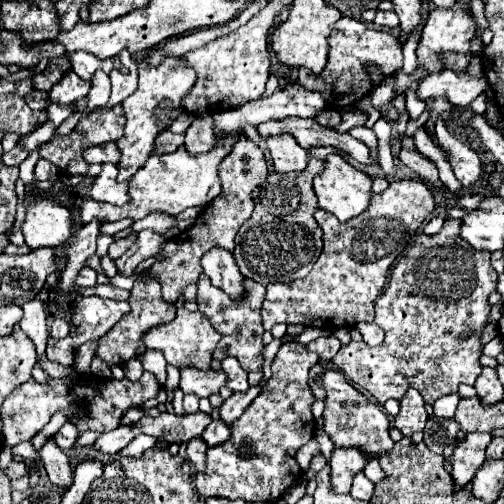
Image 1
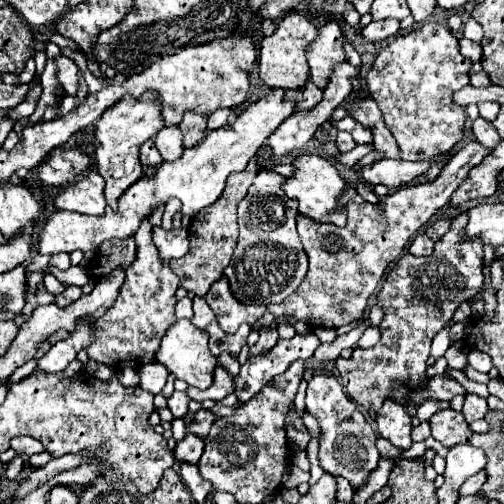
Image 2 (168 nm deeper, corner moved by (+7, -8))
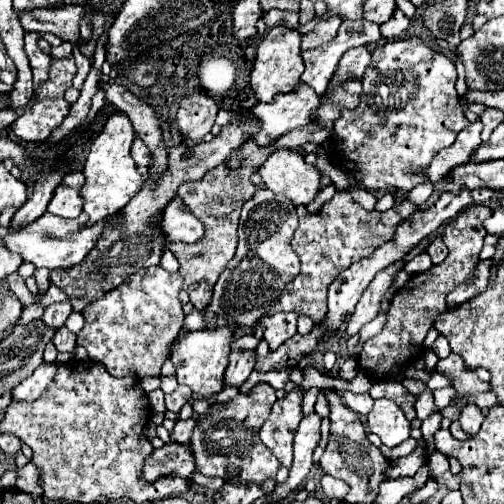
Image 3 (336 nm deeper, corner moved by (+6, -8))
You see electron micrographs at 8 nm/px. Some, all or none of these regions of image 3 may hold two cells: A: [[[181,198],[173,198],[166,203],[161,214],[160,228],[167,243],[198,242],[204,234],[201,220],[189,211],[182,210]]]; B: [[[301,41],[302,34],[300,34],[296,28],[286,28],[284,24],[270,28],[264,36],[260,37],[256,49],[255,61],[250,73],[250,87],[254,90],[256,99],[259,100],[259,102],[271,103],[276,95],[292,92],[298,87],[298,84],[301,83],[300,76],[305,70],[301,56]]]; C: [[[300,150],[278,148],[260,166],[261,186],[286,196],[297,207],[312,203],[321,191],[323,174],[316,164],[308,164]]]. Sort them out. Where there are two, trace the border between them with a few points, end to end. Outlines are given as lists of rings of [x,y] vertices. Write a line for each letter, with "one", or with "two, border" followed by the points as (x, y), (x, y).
A: one
B: one
C: one

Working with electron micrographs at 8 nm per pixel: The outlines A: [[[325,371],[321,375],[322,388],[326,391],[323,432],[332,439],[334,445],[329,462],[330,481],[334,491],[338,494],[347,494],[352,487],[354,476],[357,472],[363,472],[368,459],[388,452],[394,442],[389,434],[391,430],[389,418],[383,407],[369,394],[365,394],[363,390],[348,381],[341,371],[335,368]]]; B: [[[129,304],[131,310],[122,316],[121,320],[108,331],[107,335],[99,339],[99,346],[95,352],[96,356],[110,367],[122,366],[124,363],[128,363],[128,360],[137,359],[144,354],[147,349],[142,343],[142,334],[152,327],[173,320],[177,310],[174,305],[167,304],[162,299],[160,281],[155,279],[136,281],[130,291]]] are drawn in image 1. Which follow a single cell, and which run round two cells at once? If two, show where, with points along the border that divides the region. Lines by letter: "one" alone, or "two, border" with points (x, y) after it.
A: two, border (334, 447), (360, 447), (371, 455)
B: one

